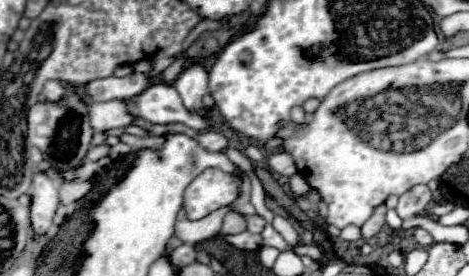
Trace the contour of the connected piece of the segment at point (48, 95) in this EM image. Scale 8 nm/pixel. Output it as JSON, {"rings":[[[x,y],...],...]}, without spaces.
{"rings":[[[51,80],[51,82],[47,82],[45,88],[43,88],[43,96],[45,96],[45,100],[49,100],[49,102],[59,102],[59,100],[63,100],[63,96],[67,96],[67,90],[65,90],[65,86],[63,86],[61,82]]]}

